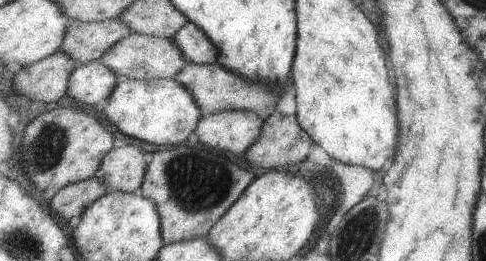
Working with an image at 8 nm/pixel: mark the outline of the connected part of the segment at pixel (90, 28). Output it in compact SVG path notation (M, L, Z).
M119 18L94 22L75 20L66 32L60 51L82 64L98 61L116 42L132 33L132 28Z

